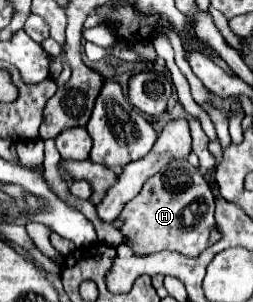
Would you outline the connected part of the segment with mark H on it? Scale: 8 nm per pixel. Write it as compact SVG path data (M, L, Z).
M175 159L167 163L163 171L147 179L135 199L123 207L119 219L123 221L119 231L125 237L125 245L137 255L151 255L169 249L193 257L219 239L213 219L211 189L205 177L187 159Z

